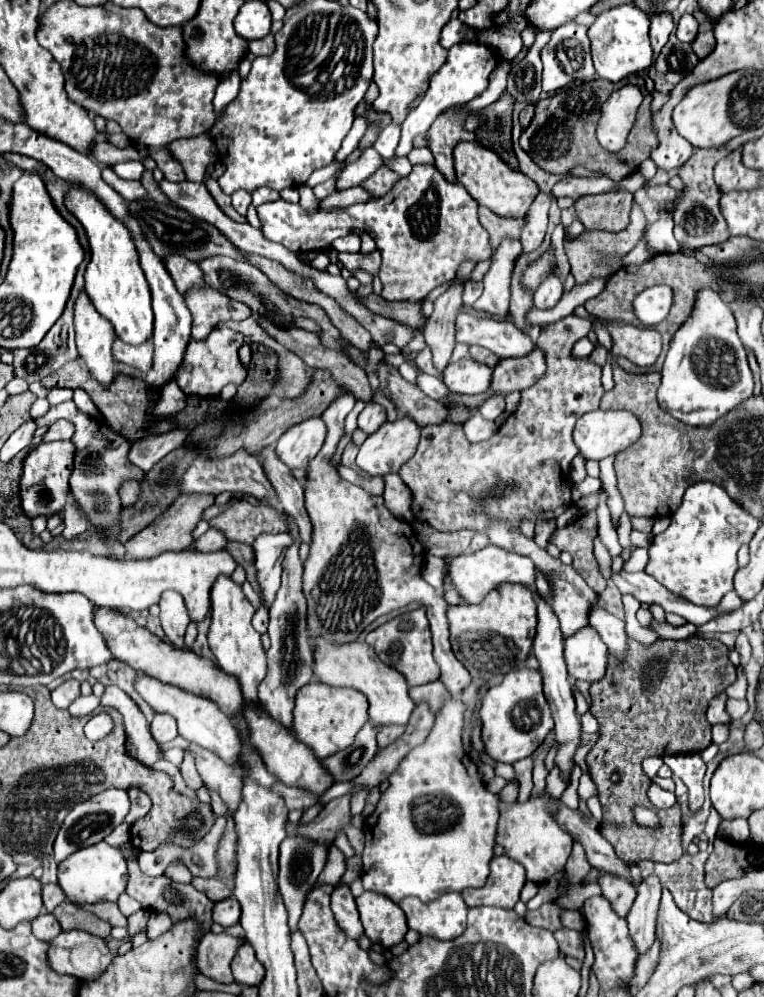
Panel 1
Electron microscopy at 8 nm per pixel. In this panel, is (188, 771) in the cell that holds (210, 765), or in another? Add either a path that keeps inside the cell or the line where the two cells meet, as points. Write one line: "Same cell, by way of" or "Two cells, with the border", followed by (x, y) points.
Two cells, with the border (186, 749), (187, 751), (189, 751), (189, 753), (192, 753), (197, 771), (199, 772), (199, 775), (201, 776), (201, 779), (203, 780), (205, 787)

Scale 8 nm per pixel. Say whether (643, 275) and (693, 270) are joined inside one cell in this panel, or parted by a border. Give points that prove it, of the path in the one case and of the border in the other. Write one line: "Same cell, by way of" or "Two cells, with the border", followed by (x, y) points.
Same cell, by way of (668, 270)

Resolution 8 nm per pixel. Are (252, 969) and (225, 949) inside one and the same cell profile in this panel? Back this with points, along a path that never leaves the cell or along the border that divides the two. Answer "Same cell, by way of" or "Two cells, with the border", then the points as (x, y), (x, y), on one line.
Two cells, with the border (234, 981), (233, 974), (230, 972), (230, 964), (232, 963), (233, 957), (235, 956), (237, 949), (242, 945), (243, 941)

